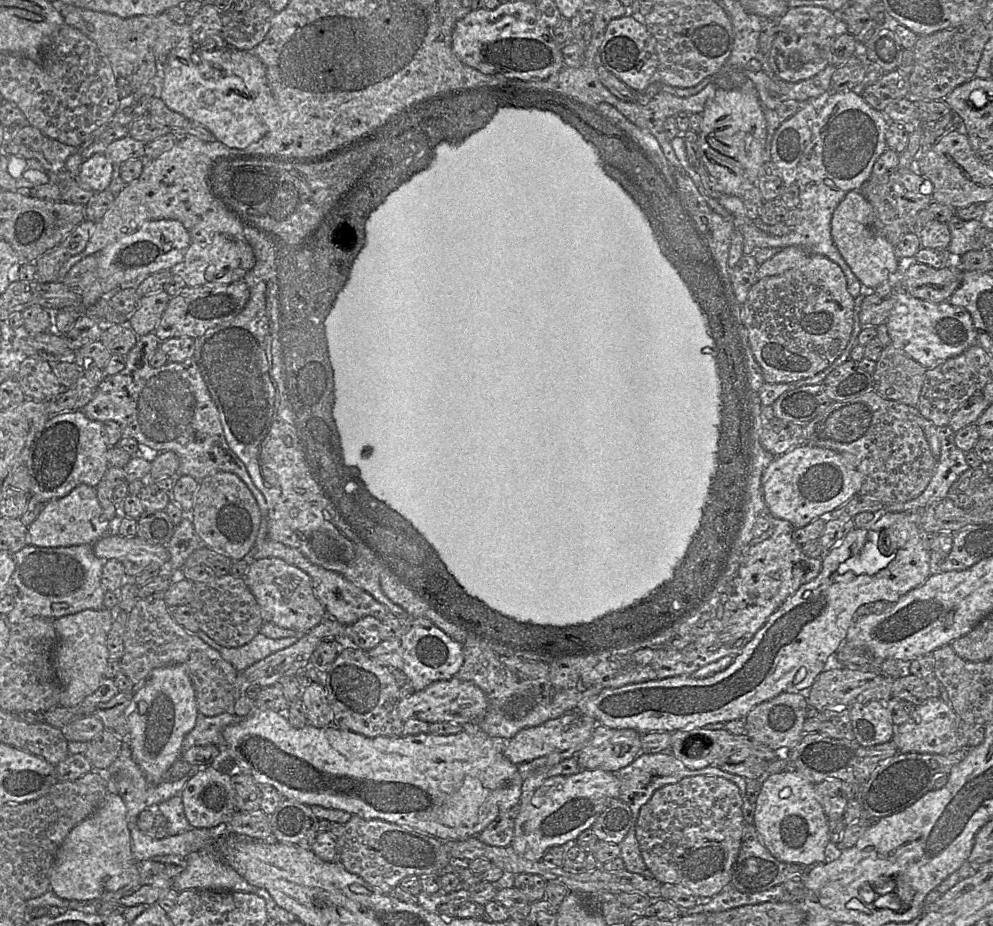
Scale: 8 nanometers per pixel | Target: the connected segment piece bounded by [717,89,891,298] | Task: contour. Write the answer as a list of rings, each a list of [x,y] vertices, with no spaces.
[[[860,89],[831,93],[817,114],[812,127],[811,138],[797,166],[796,185],[799,189],[799,209],[802,213],[802,219],[799,224],[792,226],[792,230],[783,236],[767,234],[759,229],[753,220],[746,216],[745,207],[740,196],[723,194],[721,198],[717,199],[733,215],[734,224],[738,228],[734,230],[732,235],[728,266],[733,269],[744,255],[744,240],[753,241],[757,248],[775,247],[782,249],[789,246],[797,246],[804,249],[808,254],[823,255],[835,262],[844,273],[847,281],[847,290],[853,298],[858,297],[860,294],[868,295],[869,289],[863,287],[833,242],[831,236],[831,219],[833,212],[846,194],[852,190],[862,189],[864,184],[869,180],[874,163],[888,148],[885,134],[890,122],[883,112],[875,110],[864,100]]]

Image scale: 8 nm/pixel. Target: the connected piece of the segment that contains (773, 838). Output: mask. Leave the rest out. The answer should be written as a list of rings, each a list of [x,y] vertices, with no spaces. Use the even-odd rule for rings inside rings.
[[[794,769],[763,779],[753,824],[763,845],[778,861],[810,867],[826,861],[830,845],[828,818],[816,795],[815,785]]]

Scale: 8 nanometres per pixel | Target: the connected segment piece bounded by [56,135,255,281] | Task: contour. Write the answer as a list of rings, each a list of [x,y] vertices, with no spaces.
[[[187,135],[176,141],[168,152],[152,160],[144,160],[141,175],[126,184],[115,196],[111,207],[104,216],[94,223],[90,239],[85,249],[66,260],[58,273],[56,281],[62,281],[69,270],[89,255],[97,255],[107,245],[139,229],[147,221],[170,219],[183,224],[191,237],[191,242],[208,244],[215,234],[231,238],[239,251],[240,267],[248,271],[255,264],[255,256],[244,236],[244,221],[225,211],[211,195],[209,171],[216,158],[226,155],[244,155],[241,149],[218,146],[214,150],[203,150],[196,136]]]

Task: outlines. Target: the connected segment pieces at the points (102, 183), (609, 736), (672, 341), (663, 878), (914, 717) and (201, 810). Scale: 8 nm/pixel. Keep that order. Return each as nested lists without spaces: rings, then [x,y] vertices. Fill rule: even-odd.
[[[94,154],[83,160],[78,173],[81,187],[94,193],[108,189],[113,174],[113,163],[104,154]]]
[[[597,725],[587,744],[576,754],[581,770],[602,769],[616,773],[631,764],[641,751],[641,735],[633,729],[612,729]]]
[[[500,109],[484,129],[473,134],[463,144],[453,146],[441,142],[429,168],[401,185],[370,215],[366,234],[367,243],[358,254],[349,280],[326,318],[325,330],[335,379],[334,419],[341,438],[344,461],[347,465],[360,469],[361,478],[369,491],[413,524],[437,550],[448,571],[469,595],[518,621],[556,626],[590,622],[610,611],[632,604],[668,580],[699,525],[702,506],[715,470],[720,421],[720,382],[714,357],[703,351],[705,347],[714,350],[714,342],[707,335],[705,318],[698,305],[677,271],[660,252],[648,220],[620,184],[604,173],[595,147],[554,113],[537,109]],[[364,447],[373,449],[369,458],[362,457]]]
[[[698,775],[665,785],[653,794],[640,810],[636,838],[644,863],[656,881],[681,886],[698,899],[709,899],[730,885],[730,870],[745,824],[738,787],[722,777]]]
[[[941,697],[931,698],[915,705],[910,718],[903,724],[895,727],[891,741],[894,742],[898,753],[930,753],[950,754],[958,749],[960,739],[960,717],[949,703]]]
[[[207,766],[186,783],[181,791],[185,816],[192,828],[214,828],[225,826],[237,811],[234,787],[229,774]]]

